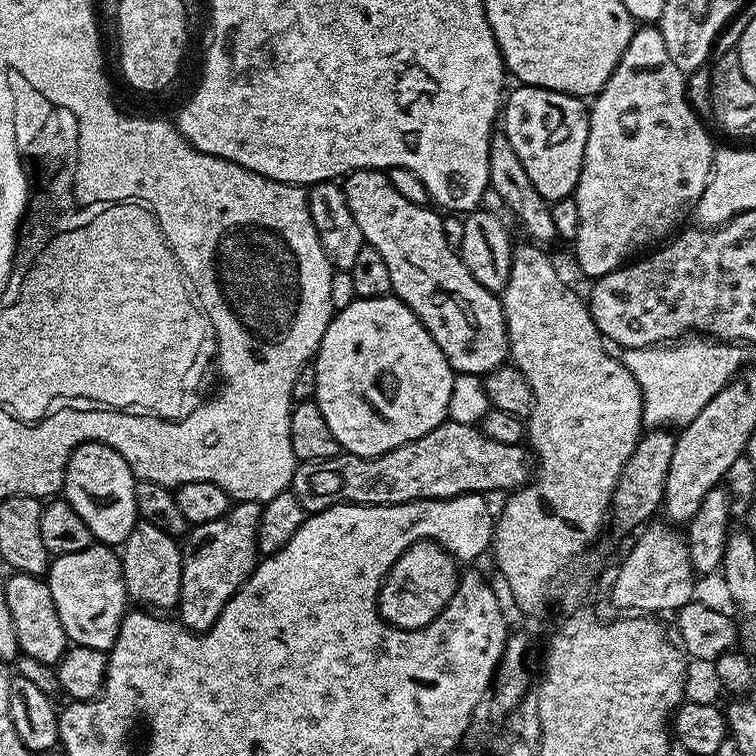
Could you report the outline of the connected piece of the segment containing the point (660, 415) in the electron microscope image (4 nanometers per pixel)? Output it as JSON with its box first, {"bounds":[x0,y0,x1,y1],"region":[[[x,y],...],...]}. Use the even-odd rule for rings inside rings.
{"bounds":[622,336,745,430],"region":[[[690,336],[673,344],[627,349],[622,359],[642,390],[644,428],[664,430],[672,426],[668,424],[683,426],[698,418],[698,410],[745,367],[743,350],[739,343],[713,342],[704,336]]]}

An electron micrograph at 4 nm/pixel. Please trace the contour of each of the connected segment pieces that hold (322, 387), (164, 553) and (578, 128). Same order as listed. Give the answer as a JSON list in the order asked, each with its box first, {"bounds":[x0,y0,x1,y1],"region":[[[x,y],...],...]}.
[{"bounds":[314,294,453,456],"region":[[[394,294],[382,298],[357,298],[339,309],[326,326],[326,334],[314,357],[316,404],[330,426],[330,434],[345,453],[353,456],[381,456],[412,440],[430,434],[448,415],[453,370],[448,359],[422,326],[422,322]]]},{"bounds":[119,522,182,610],"region":[[[137,522],[125,538],[119,553],[120,565],[124,571],[124,588],[129,601],[138,603],[148,610],[175,609],[180,603],[182,586],[181,545],[158,526]]]},{"bounds":[502,86,588,202],"region":[[[527,86],[511,89],[502,104],[502,131],[526,166],[530,182],[549,202],[573,195],[576,190],[588,137],[588,112],[580,104],[577,97],[564,92]]]}]

